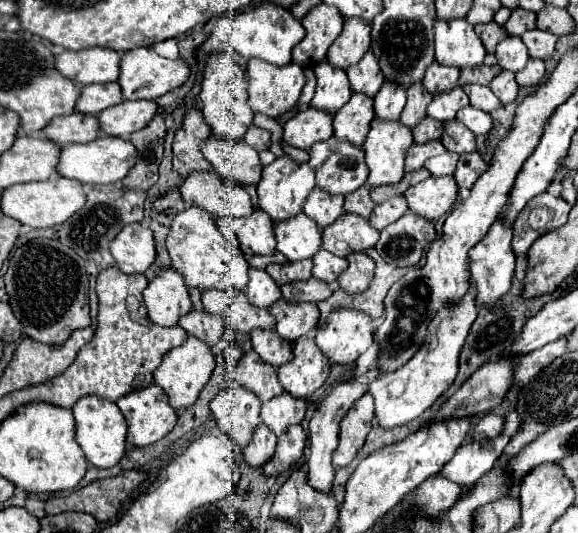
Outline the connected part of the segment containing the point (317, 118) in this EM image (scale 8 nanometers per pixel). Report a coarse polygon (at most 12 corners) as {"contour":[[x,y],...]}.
{"contour":[[298,110],[282,138],[296,148],[332,136],[332,116]]}

